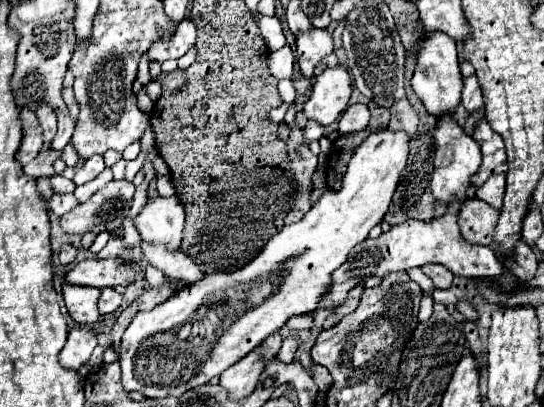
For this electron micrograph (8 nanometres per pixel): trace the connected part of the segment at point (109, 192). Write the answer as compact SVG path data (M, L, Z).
M112 180L98 190L88 202L78 204L74 210L60 218L62 230L68 234L84 234L88 230L116 230L128 214L128 202L134 196L134 184L128 180Z

